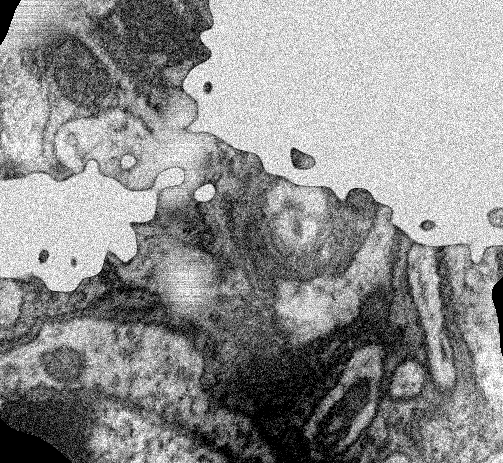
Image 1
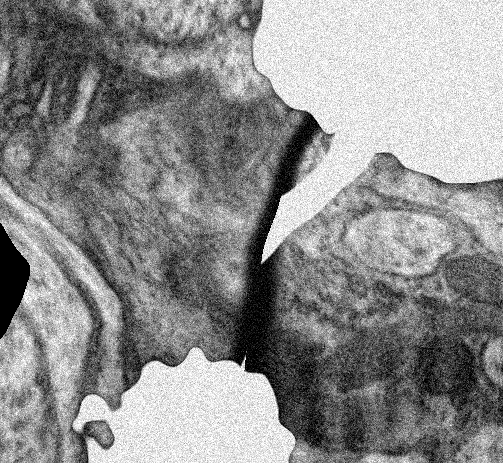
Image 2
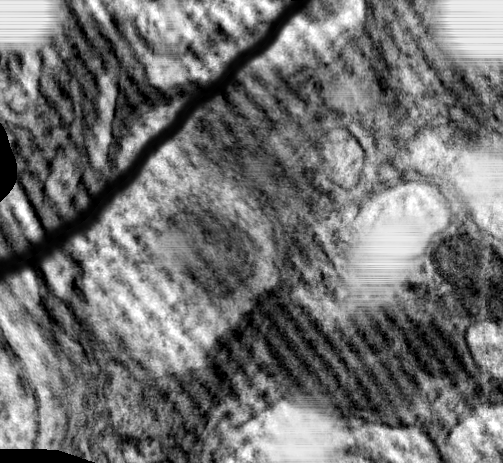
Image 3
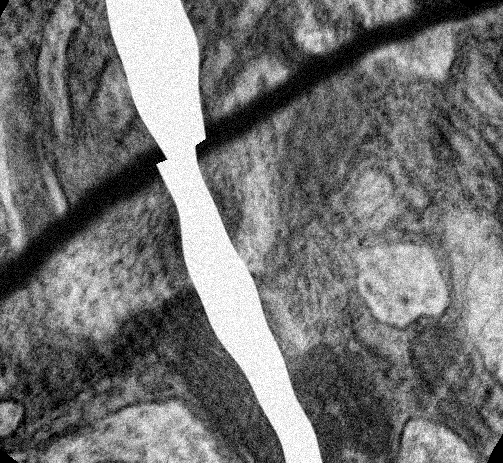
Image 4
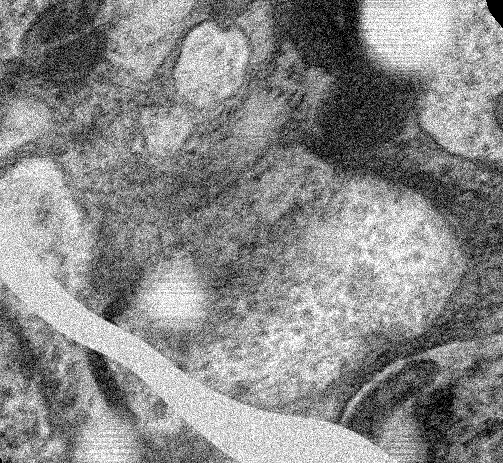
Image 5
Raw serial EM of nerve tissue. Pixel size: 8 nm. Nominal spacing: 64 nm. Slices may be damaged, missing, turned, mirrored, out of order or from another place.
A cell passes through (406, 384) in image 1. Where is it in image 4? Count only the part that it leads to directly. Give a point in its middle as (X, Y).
(117, 91)

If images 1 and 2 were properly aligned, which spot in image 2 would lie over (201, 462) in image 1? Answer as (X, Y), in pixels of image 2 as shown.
(173, 27)

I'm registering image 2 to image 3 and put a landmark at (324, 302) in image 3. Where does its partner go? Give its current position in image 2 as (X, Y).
(325, 325)

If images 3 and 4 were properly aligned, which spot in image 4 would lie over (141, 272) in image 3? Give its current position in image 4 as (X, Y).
(110, 230)

